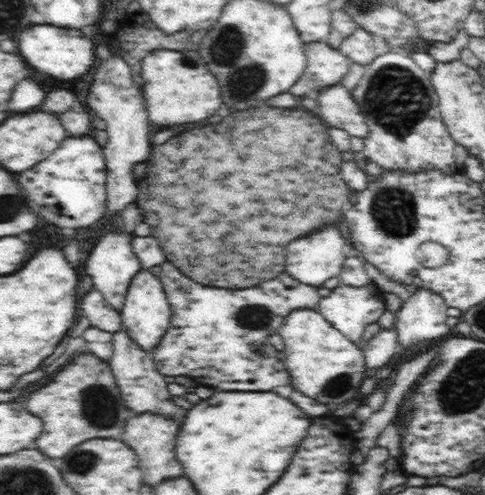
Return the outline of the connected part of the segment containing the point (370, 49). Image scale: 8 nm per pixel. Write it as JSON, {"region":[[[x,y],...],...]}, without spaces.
{"region":[[[360,26],[350,36],[342,40],[339,49],[353,61],[365,65],[384,52],[388,52],[386,48],[383,48],[378,37],[366,32],[366,29]]]}

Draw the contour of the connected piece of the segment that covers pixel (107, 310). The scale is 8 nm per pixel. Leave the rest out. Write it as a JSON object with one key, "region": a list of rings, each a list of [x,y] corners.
{"region":[[[92,288],[81,298],[84,318],[90,320],[90,325],[97,329],[115,333],[123,327],[122,318],[118,311],[114,310],[98,290]]]}

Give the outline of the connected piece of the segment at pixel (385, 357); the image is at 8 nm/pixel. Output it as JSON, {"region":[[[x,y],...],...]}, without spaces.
{"region":[[[394,328],[382,329],[373,338],[360,345],[362,345],[360,349],[365,358],[365,367],[374,371],[388,364],[398,354],[398,335]]]}

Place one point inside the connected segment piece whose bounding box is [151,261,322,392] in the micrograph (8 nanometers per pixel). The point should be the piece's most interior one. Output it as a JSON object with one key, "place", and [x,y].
{"place":[204,332]}

